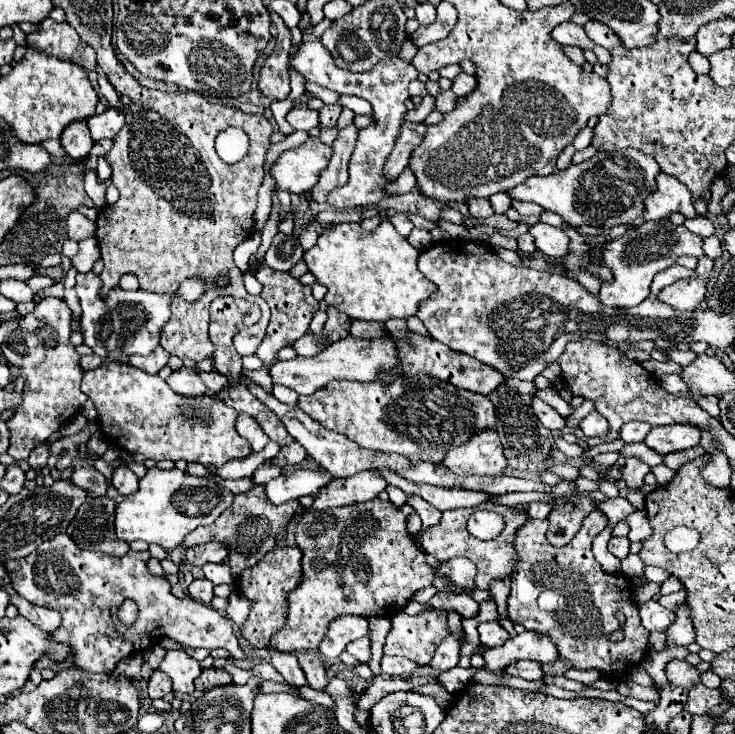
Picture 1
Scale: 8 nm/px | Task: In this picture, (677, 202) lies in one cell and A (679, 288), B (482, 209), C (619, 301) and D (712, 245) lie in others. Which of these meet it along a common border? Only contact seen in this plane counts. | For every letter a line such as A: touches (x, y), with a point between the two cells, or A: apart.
A: apart
B: apart
C: touches (654, 221)
D: apart

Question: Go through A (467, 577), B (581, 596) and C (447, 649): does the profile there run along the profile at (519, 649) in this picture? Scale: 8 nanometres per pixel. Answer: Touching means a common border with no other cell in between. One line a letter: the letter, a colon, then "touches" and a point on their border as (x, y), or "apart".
A: apart
B: touches (548, 637)
C: apart

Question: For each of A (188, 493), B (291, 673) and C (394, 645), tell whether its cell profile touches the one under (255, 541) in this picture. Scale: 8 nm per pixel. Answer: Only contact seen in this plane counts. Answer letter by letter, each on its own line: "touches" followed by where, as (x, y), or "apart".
A: touches (212, 522)
B: apart
C: apart

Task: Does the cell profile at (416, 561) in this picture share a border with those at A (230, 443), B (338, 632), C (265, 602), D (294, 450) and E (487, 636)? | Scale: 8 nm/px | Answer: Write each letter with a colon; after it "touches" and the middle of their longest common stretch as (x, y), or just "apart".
A: apart
B: touches (336, 618)
C: touches (289, 595)
D: apart
E: apart

